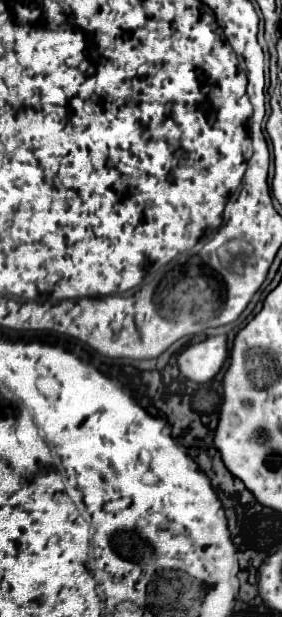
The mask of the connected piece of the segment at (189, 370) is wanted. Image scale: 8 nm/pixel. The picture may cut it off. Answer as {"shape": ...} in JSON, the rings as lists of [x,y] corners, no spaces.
{"shape":[[[211,336],[199,344],[189,346],[177,358],[179,370],[185,378],[203,384],[219,374],[227,360],[227,336]]]}

